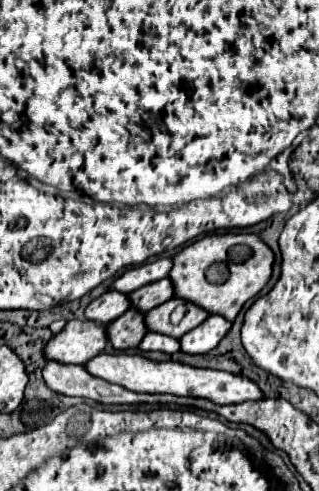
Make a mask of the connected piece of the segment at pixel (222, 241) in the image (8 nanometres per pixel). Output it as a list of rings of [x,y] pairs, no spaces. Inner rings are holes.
[[[227,233],[227,235],[207,235],[199,241],[187,245],[173,257],[173,267],[169,271],[169,279],[173,283],[173,297],[195,303],[211,315],[221,315],[227,321],[233,321],[245,301],[255,297],[271,277],[273,267],[273,251],[253,233]],[[213,263],[225,263],[229,269],[229,277],[215,285],[207,279],[207,269]]]

